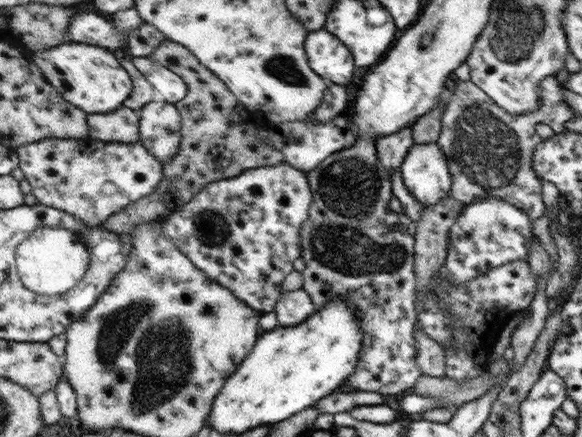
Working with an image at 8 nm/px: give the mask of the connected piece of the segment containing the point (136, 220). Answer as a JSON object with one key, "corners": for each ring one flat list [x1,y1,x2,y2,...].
{"corners":[[166,39,158,45,158,48,152,54,149,54,149,57,181,76,187,84,187,95,182,101,174,104,182,118,179,149,169,161,163,162,163,179,160,180,159,186,156,187,154,192,135,203,130,203,122,211,115,212,106,220,104,227,109,232,132,233,135,226,151,222,159,216,167,217,175,209,186,204,194,195,202,191,208,183,240,176,244,171,252,168,276,166,285,160,282,151,274,148,265,138,259,138,259,129,254,127,249,120,251,111,245,105,240,104,240,101,235,97,235,93,211,69,208,69,204,64,200,64,198,57,191,49,186,48,183,44]]}

